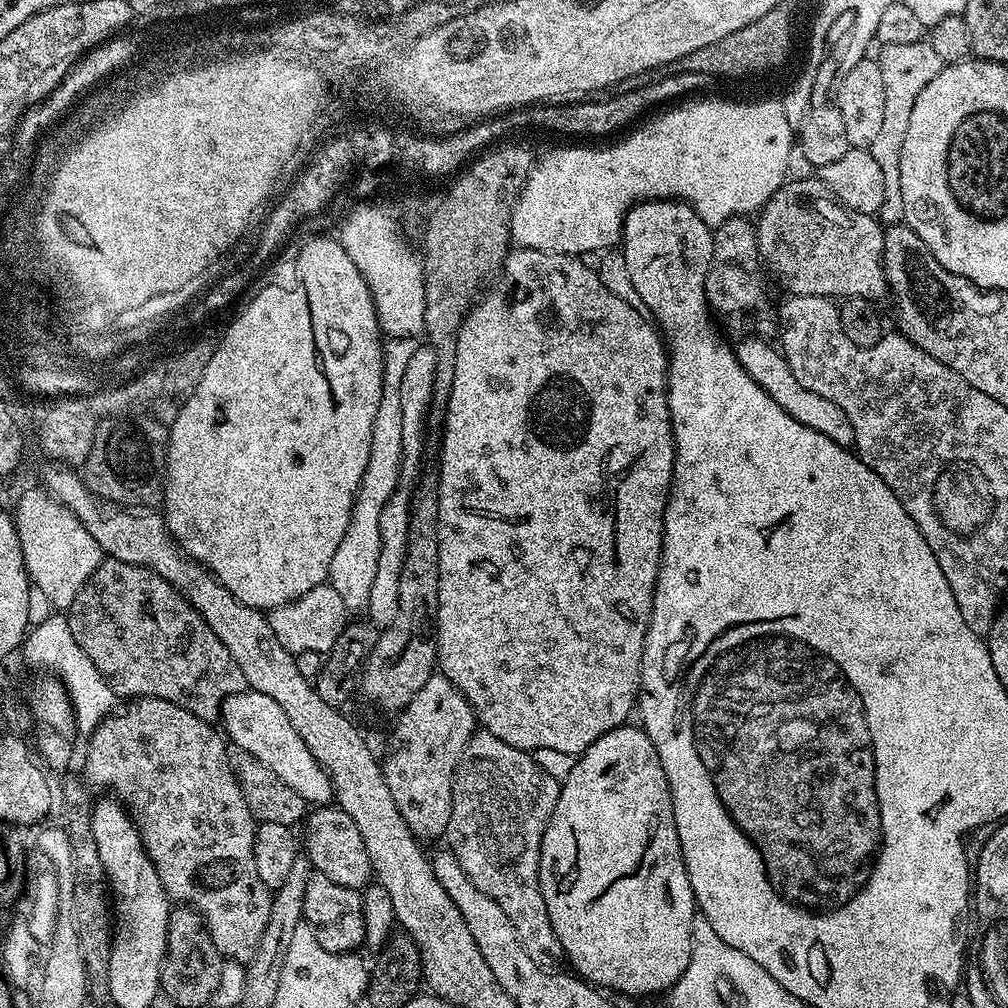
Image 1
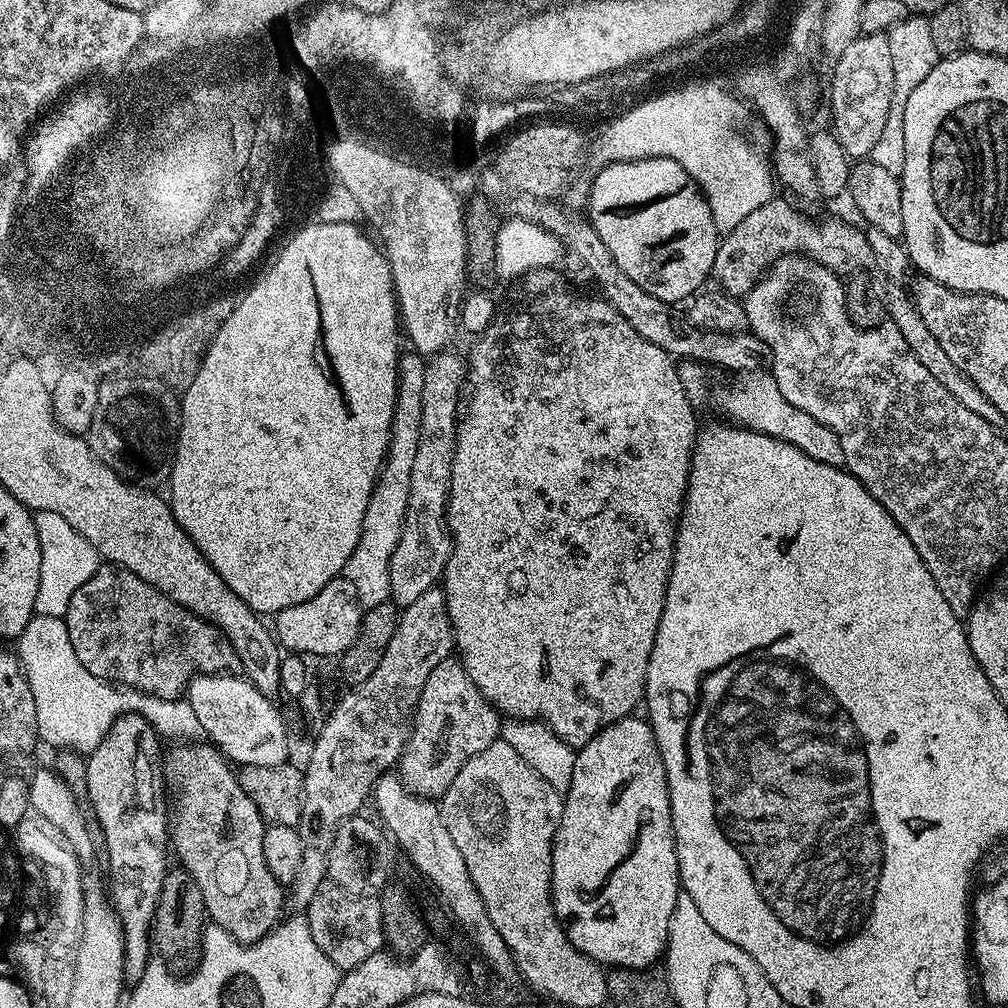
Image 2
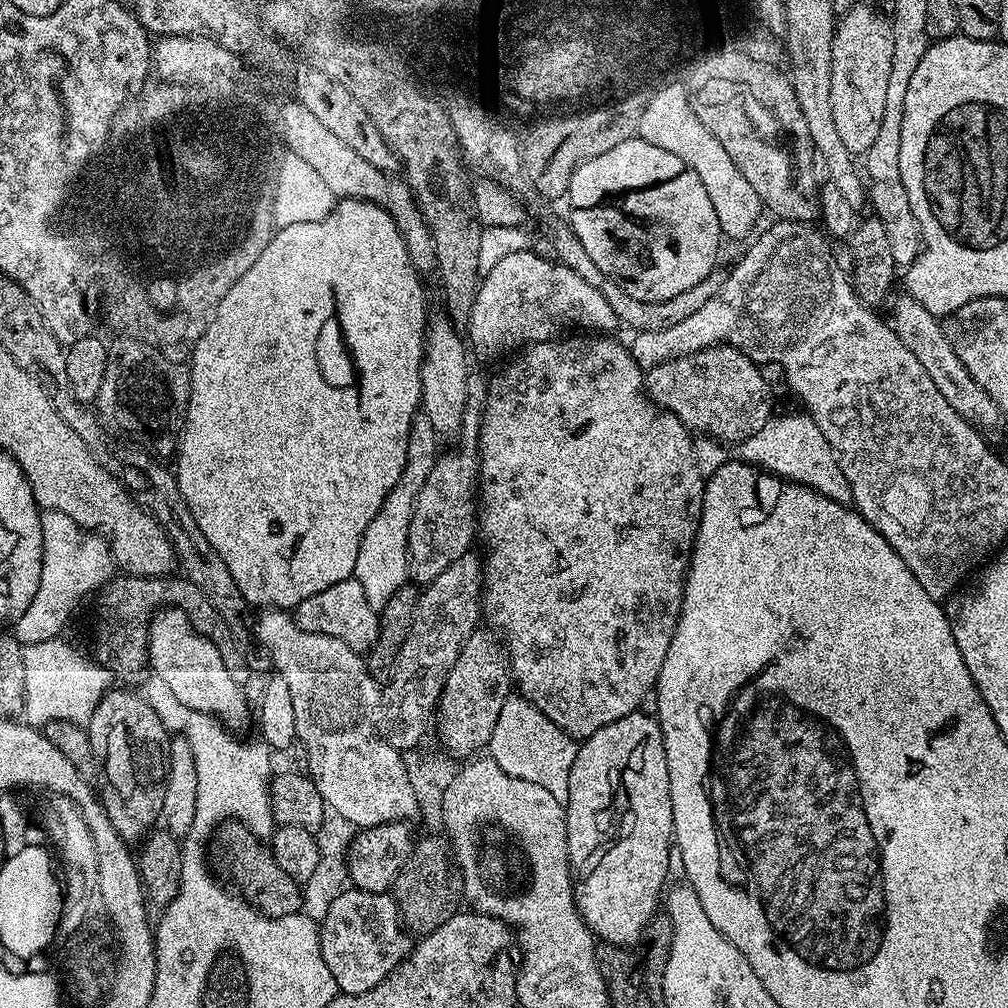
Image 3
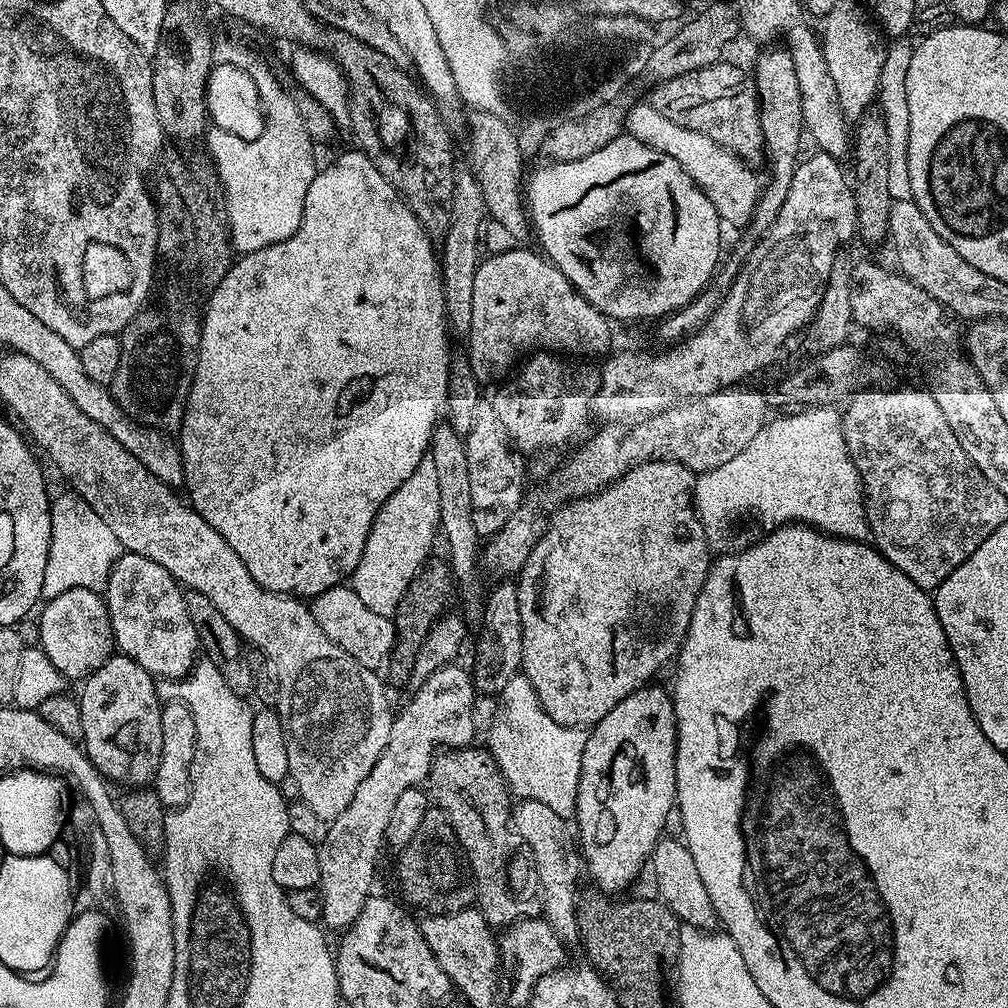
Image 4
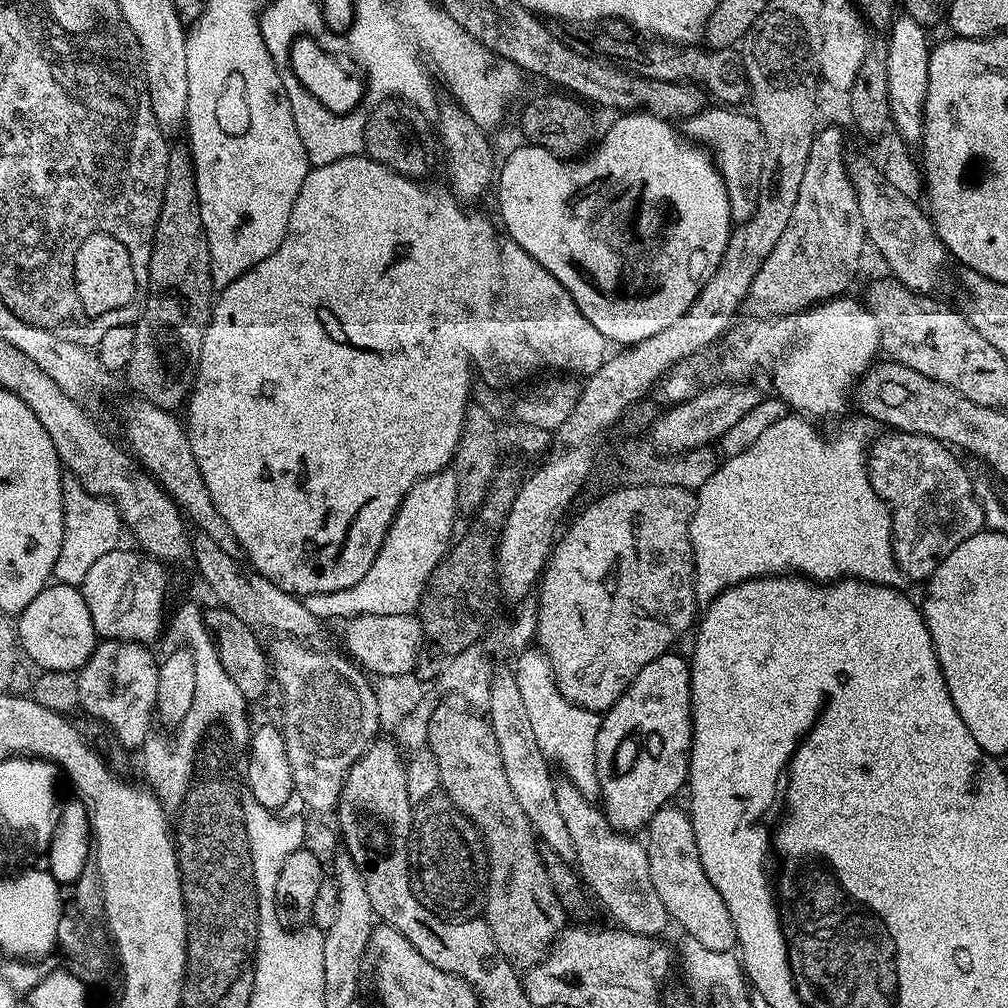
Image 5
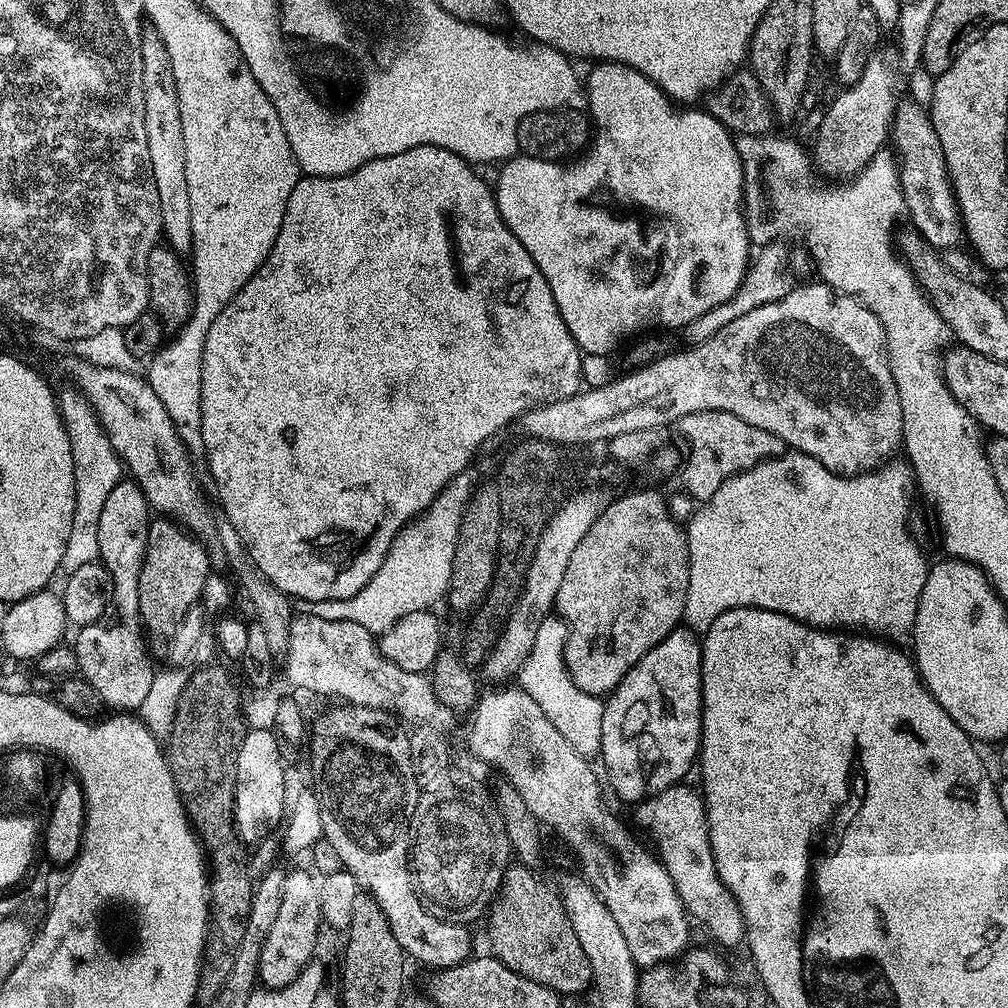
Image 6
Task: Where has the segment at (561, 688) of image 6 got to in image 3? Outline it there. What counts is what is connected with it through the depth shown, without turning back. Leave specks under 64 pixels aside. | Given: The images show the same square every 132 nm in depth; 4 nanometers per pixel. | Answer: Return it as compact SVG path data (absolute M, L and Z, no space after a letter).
M512 694L502 706L502 711L498 713L498 723L494 725L494 734L490 734L486 752L494 763L502 766L502 770L506 770L506 774L514 774L514 778L523 778L526 782L535 782L536 785L550 790L550 794L554 794L554 798L558 798L560 804L567 805L570 790L570 766L574 766L577 747L577 741L567 736L557 724L550 722L550 718L542 714L542 710L538 710L523 696Z

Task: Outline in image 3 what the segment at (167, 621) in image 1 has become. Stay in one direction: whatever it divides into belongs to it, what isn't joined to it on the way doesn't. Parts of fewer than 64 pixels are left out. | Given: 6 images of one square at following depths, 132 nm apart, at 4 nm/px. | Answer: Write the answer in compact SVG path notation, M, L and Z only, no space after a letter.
M120 574L109 580L99 592L95 593L95 600L96 625L92 628L93 653L91 652L91 655L96 663L108 669L109 673L136 672L140 667L145 667L148 664L148 625L160 609L170 607L182 610L188 616L192 629L199 636L204 636L210 642L214 642L214 646L218 646L218 654L222 654L222 662L226 662L226 670L230 670L230 678L234 678L234 682L244 686L247 685L247 680L252 676L251 670L248 669L248 660L244 657L247 656L245 649L240 647L239 642L234 638L234 634L230 634L230 626L226 626L222 614L218 614L218 610L214 610L214 605L210 603L210 598L206 598L206 594L202 594L202 590L198 590L198 586L194 586L194 582L185 580L183 575L173 574L165 578L162 576Z

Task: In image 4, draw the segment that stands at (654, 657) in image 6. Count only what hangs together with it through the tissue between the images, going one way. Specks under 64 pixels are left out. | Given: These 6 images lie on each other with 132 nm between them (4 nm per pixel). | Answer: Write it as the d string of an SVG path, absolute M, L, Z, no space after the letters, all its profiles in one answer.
M652 682L634 690L634 694L622 698L622 702L618 702L618 706L614 706L614 710L610 710L610 714L606 714L606 718L602 718L602 722L593 724L586 738L586 750L582 750L582 774L578 778L578 802L576 803L574 828L578 833L578 847L583 867L586 869L587 875L589 872L596 879L594 884L597 889L607 894L620 894L616 892L631 886L632 879L643 868L645 870L646 865L651 861L656 844L664 836L663 822L666 821L666 814L674 806L676 806L676 715L669 689L667 687L659 688L656 682Z

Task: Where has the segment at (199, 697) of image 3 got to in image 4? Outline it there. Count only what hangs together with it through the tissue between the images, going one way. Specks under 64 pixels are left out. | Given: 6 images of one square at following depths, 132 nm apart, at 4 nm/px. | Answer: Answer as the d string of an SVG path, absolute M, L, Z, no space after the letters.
M124 552L108 576L106 603L112 638L123 655L138 662L153 678L165 676L168 679L165 681L176 682L188 676L198 659L200 640L196 637L192 612L186 610L181 585L165 568L142 554Z

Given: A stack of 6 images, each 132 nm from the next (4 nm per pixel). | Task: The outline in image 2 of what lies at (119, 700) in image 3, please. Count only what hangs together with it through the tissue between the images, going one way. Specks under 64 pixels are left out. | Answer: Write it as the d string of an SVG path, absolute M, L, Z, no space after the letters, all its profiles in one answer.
M126 714L120 716L114 722L114 726L110 726L110 730L106 734L106 738L102 738L102 742L87 757L88 769L86 770L86 786L88 787L88 797L92 803L92 816L100 824L100 835L102 837L102 845L108 851L108 864L106 860L106 872L110 877L110 899L114 905L114 911L120 919L121 929L124 931L124 975L129 981L135 982L142 978L143 971L150 962L152 950L154 952L154 940L150 933L153 931L153 920L155 918L158 900L162 894L162 886L164 879L170 867L170 804L164 801L164 784L166 785L166 773L162 763L162 752L160 756L161 737L157 736L156 729L152 727L150 722L146 722L146 718L142 718L138 714Z

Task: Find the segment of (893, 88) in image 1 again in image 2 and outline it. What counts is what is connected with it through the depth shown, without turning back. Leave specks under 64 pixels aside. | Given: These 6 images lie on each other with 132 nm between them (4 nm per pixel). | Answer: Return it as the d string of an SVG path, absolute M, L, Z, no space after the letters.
M909 14L886 35L890 42L890 54L894 65L894 94L890 98L890 115L886 117L886 126L882 129L870 158L878 166L885 168L889 174L900 177L906 166L906 98L914 94L914 89L926 79L926 74L930 74L930 70L934 70L934 66L942 57L934 48L927 15Z

